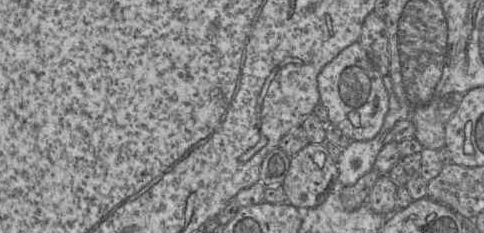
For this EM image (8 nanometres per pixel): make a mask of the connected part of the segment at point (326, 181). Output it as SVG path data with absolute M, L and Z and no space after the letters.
M309 143L291 157L290 168L283 181L287 201L305 211L322 204L330 194L338 178L338 165L323 144Z

